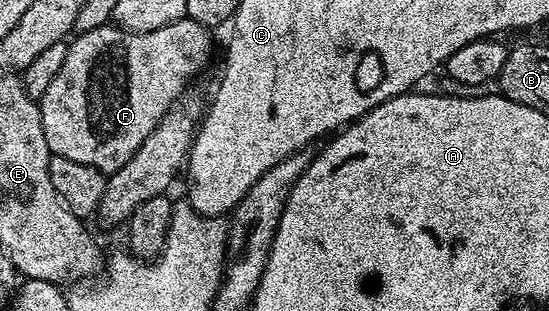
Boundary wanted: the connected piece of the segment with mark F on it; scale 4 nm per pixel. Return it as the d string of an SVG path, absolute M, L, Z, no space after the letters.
M184 16L173 24L165 24L165 28L153 28L153 32L133 32L108 24L78 35L76 42L72 41L67 47L61 72L53 76L53 84L49 84L43 97L38 99L45 144L49 144L52 155L77 160L77 164L89 164L108 176L129 164L133 152L145 144L171 105L190 87L187 85L191 78L206 68L211 58L211 34L208 27Z

